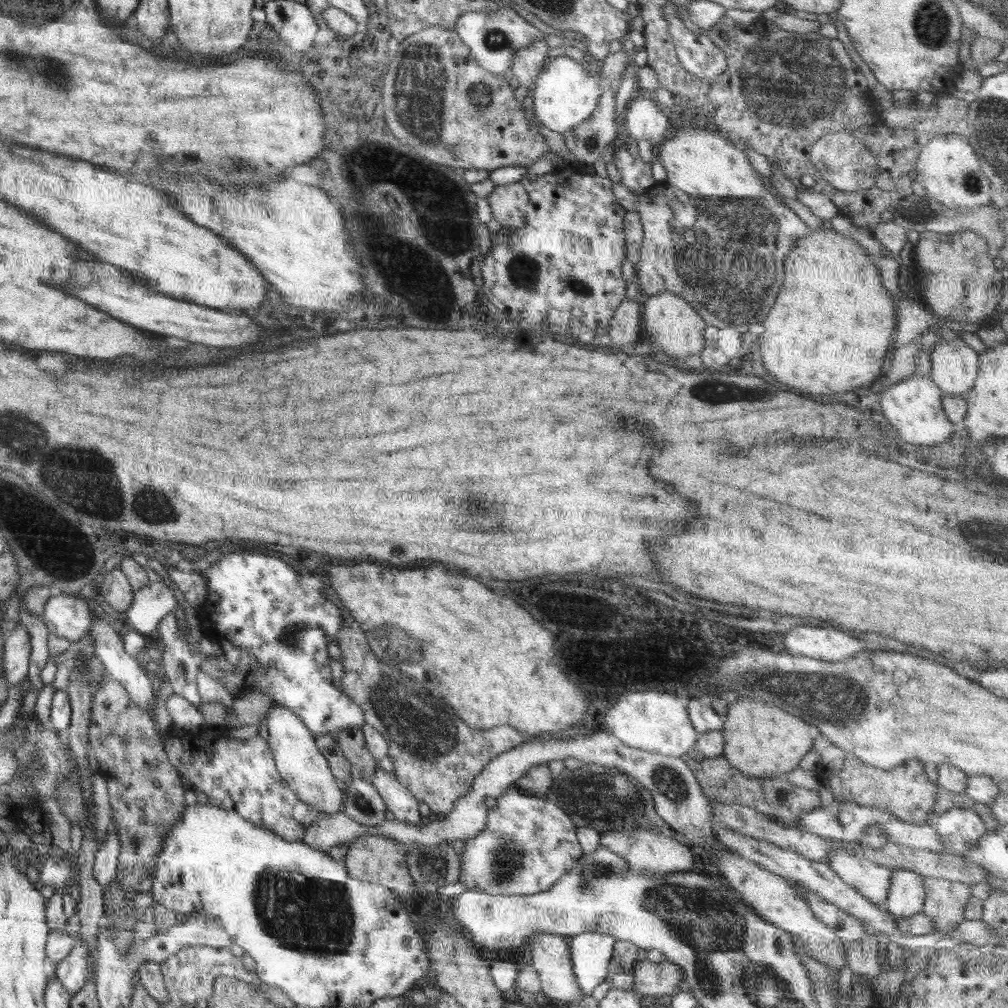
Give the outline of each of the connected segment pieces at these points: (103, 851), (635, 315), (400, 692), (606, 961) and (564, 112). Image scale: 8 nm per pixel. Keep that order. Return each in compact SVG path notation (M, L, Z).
M113 823L109 832L107 832L106 840L100 844L95 854L93 864L93 877L98 884L106 885L116 880L117 875L117 858L119 855L120 841L115 833Z
M642 295L636 299L624 299L615 310L610 321L608 334L612 336L612 346L630 344L638 338L642 327Z
M353 621L340 629L337 647L340 648L343 666L339 689L363 710L365 723L373 726L386 739L389 746L387 755L392 758L393 772L397 781L401 782L416 800L428 804L432 815L448 814L454 803L471 789L473 778L476 778L493 758L525 742L519 730L508 724L498 725L488 730L473 729L464 724L450 706L446 706L446 716L444 716L445 700L430 695L423 684L389 664L383 663L371 651L359 622Z
M594 931L568 940L574 977L585 996L590 996L613 972L611 959L616 942L612 935Z
M566 55L554 58L549 56L539 75L536 88L531 90L529 102L541 124L554 132L564 133L584 122L596 110L600 95L604 92L601 84L590 77L584 65Z

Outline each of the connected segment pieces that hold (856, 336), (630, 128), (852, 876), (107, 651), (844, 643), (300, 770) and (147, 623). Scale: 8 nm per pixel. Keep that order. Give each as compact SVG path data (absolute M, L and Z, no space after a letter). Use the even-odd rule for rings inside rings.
M833 229L830 232L822 232L821 230L808 236L799 238L796 244L789 250L788 258L784 262L786 266L786 278L784 278L784 286L776 298L776 304L772 306L772 310L766 316L766 322L761 322L764 334L760 335L760 352L762 353L762 362L766 366L766 370L770 374L776 376L776 380L788 384L788 386L796 386L800 392L806 394L827 394L834 397L843 392L853 391L858 387L869 386L869 384L885 373L888 359L890 358L892 343L897 328L896 306L897 298L893 296L884 286L882 286L882 276L880 276L879 268L874 266L874 258L869 257L864 248L860 246L853 238L846 238Z
M632 97L625 109L626 132L629 141L650 140L657 154L657 148L670 132L666 112L660 110L651 98Z
M832 849L829 867L873 904L884 905L891 885L893 869L859 857L852 849Z
M96 615L92 619L88 634L92 636L92 647L95 650L95 655L99 658L99 662L102 662L102 665L106 666L107 673L125 686L127 693L131 696L132 702L135 705L142 708L144 712L151 713L152 707L150 706L152 706L152 702L156 699L156 691L152 689L152 681L146 675L145 669L140 666L140 658L132 656L125 651L122 639L114 631L110 622L106 618L102 618L101 615Z
M798 626L788 632L784 644L790 654L804 654L810 658L838 662L846 660L864 650L866 642L854 638L838 628L820 628L820 626Z
M270 705L265 724L268 728L267 743L272 751L276 768L288 786L300 797L301 801L316 807L320 815L331 815L343 806L342 785L333 775L328 761L320 754L315 745L315 738L308 727L298 718L298 714Z
M149 582L134 594L131 608L126 611L128 622L135 631L155 637L158 623L171 612L176 612L176 596L167 583Z

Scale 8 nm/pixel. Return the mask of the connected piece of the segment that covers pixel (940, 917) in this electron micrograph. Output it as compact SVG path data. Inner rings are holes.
M923 877L925 902L921 914L932 919L934 933L946 934L956 931L964 923L964 908L971 897L969 884Z

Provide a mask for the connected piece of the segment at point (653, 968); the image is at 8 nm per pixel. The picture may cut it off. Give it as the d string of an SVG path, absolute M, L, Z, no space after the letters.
M644 959L631 968L634 976L632 989L639 995L646 995L657 1000L658 997L668 994L678 994L678 987L686 989L684 985L685 976L682 976L682 968L666 960L662 962L651 962Z

